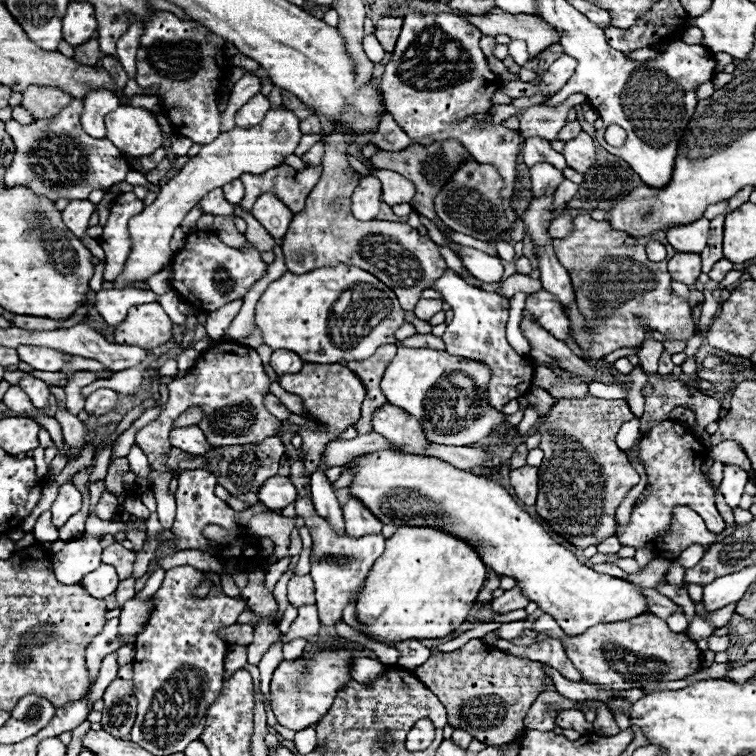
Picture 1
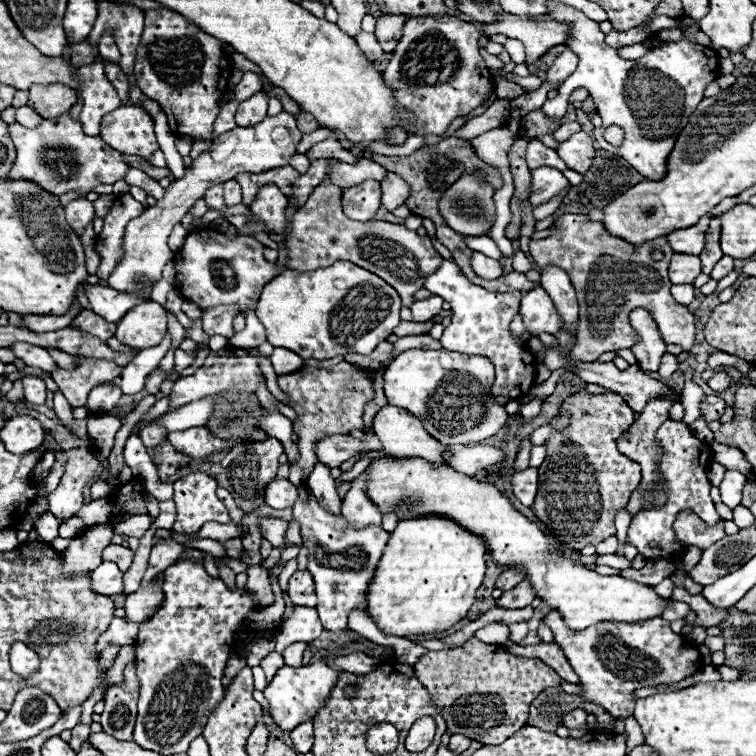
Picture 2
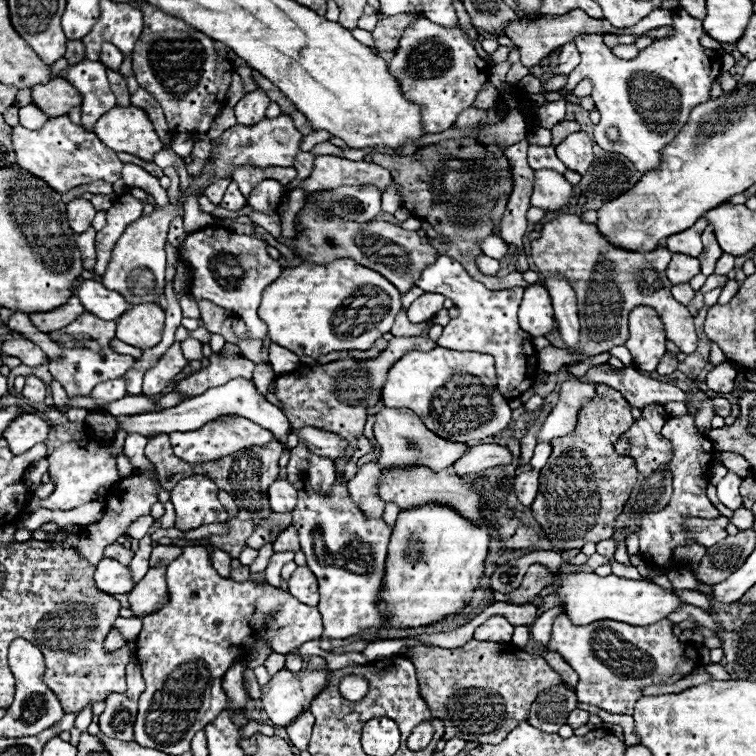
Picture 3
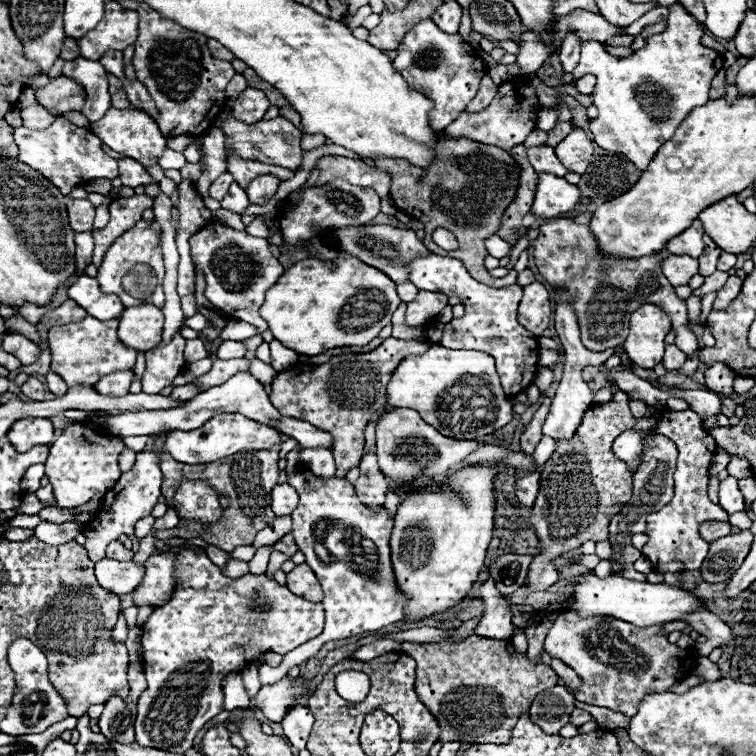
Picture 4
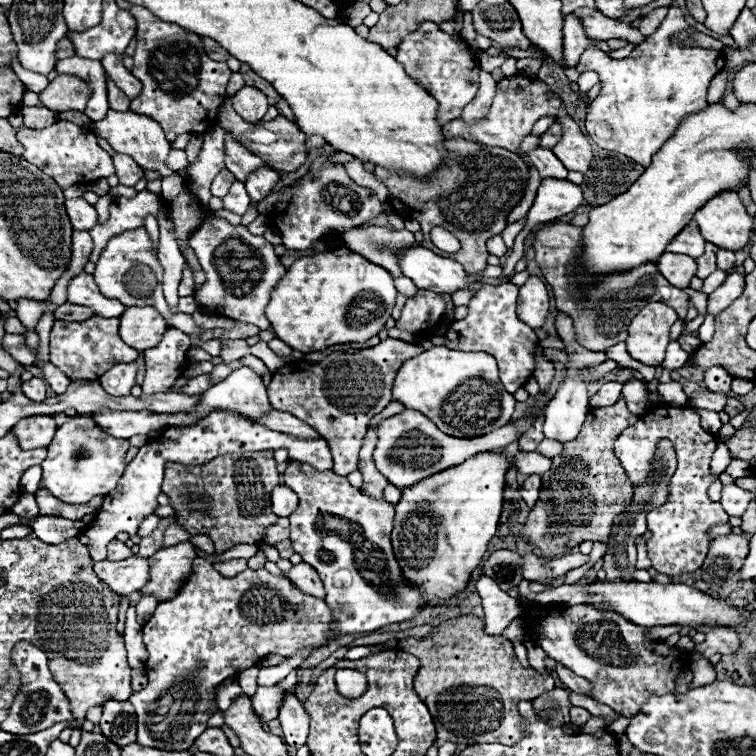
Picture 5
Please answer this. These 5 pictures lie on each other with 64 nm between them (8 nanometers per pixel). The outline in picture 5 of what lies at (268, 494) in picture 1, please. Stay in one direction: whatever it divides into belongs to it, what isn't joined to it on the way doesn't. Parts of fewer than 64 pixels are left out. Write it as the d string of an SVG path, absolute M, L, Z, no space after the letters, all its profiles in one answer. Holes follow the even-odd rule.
M276 486L272 490L272 510L276 516L290 516L298 506L298 496L288 486Z

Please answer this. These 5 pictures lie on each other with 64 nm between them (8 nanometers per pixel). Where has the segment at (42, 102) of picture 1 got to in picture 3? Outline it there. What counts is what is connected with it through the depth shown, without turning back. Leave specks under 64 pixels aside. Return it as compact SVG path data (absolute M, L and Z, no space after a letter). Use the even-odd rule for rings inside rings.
M54 78L48 84L32 88L32 104L42 108L50 118L64 116L82 104L80 92L64 78Z

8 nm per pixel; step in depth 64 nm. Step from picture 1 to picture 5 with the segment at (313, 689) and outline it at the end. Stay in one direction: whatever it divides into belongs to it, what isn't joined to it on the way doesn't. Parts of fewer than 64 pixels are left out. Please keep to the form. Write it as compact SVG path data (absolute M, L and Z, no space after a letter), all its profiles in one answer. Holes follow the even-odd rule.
M258 686L256 694L250 696L252 708L254 708L254 712L256 712L256 716L262 724L266 724L266 722L270 722L278 716L282 696L284 696L284 690L278 688L278 686L272 686L272 688Z

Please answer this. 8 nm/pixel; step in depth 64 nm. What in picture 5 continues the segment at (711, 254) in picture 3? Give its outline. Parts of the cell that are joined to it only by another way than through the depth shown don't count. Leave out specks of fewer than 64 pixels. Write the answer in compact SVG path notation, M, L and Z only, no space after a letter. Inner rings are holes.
M706 244L706 252L704 252L704 256L700 256L700 258L696 258L696 264L698 264L698 270L696 270L696 276L698 278L708 278L714 270L716 270L716 250L720 250L718 246L714 246L714 244Z

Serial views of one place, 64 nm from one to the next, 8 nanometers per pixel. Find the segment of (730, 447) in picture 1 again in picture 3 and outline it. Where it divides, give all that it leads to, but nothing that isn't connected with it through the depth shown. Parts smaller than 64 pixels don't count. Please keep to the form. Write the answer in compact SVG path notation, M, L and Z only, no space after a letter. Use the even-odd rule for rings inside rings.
M716 452L716 458L718 458L730 472L740 474L740 478L752 476L750 464L748 464L740 454L734 454L734 452Z

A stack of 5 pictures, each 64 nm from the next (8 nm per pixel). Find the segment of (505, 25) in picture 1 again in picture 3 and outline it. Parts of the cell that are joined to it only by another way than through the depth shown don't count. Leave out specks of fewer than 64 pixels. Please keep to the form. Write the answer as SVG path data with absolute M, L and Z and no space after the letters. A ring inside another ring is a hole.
M572 10L572 12L568 12L568 14L562 16L541 15L540 22L528 22L528 20L516 22L516 26L508 26L508 34L506 36L512 38L512 42L518 46L518 50L520 50L520 62L526 68L534 68L550 52L554 52L556 48L564 46L564 42L574 40L580 34L600 34L600 36L604 36L606 32L604 32L602 20L590 18L588 14L584 14L584 10Z

